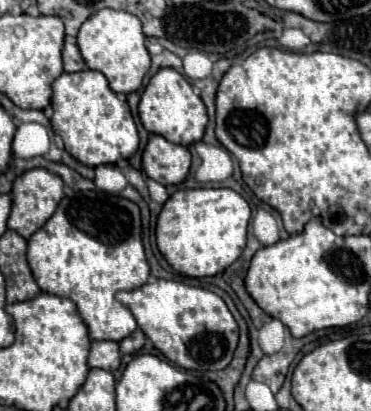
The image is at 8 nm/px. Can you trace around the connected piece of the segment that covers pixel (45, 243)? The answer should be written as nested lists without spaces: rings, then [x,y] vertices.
[[[102,190],[64,196],[56,208],[56,214],[28,240],[28,264],[42,292],[70,298],[78,306],[78,312],[88,326],[92,340],[120,342],[138,328],[132,312],[116,300],[116,292],[140,288],[148,282],[150,276],[150,264],[142,246],[140,210],[132,200]]]

